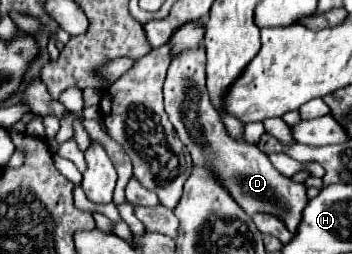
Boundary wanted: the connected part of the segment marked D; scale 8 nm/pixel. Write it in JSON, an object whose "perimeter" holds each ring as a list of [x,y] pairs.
{"perimeter":[[[203,46],[185,48],[173,58],[163,84],[163,96],[165,96],[165,112],[177,136],[187,146],[193,164],[213,164],[215,166],[213,172],[221,176],[225,188],[229,188],[231,196],[237,200],[237,204],[241,204],[241,208],[245,208],[247,214],[269,212],[281,216],[281,220],[285,220],[285,226],[291,232],[295,232],[297,224],[301,222],[301,212],[309,202],[305,194],[307,188],[279,174],[269,162],[269,158],[261,154],[259,148],[247,142],[233,140],[231,136],[227,136],[225,128],[221,128],[221,120],[217,120],[217,112],[213,112],[213,106],[209,104],[209,94],[205,88]]]}

